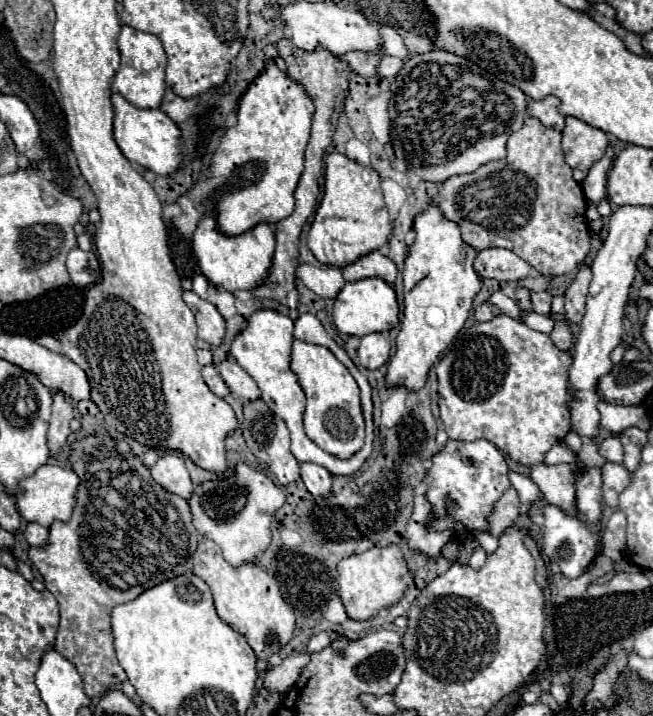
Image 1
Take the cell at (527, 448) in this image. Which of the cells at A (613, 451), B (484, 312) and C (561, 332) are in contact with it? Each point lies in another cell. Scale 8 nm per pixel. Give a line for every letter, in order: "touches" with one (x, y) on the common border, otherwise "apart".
A: apart
B: touches (489, 319)
C: touches (556, 346)

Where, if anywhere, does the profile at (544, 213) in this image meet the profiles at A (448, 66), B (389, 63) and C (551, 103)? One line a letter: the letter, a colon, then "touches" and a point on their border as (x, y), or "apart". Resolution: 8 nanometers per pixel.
A: touches (489, 161)
B: apart
C: touches (544, 125)

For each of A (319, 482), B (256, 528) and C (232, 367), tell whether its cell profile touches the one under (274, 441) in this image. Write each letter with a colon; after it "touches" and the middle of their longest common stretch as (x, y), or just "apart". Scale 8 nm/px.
A: touches (299, 470)
B: touches (274, 479)
C: touches (252, 400)

